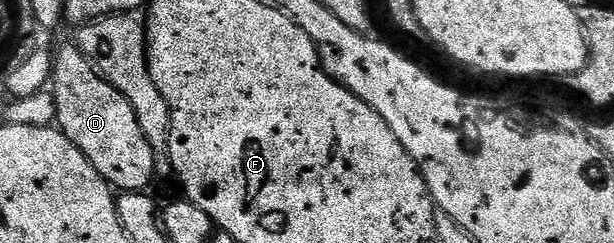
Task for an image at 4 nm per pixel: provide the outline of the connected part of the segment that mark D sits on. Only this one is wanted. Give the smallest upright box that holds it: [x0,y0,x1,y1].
[52,43,156,192]

